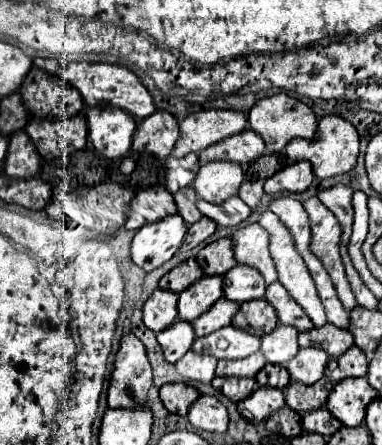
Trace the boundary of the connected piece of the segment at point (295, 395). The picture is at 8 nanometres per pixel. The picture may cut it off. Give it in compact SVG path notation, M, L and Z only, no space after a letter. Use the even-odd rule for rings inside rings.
M321 378L311 386L291 382L287 388L283 388L287 406L297 414L305 414L305 412L325 406L329 392L331 392L331 382L327 378Z

